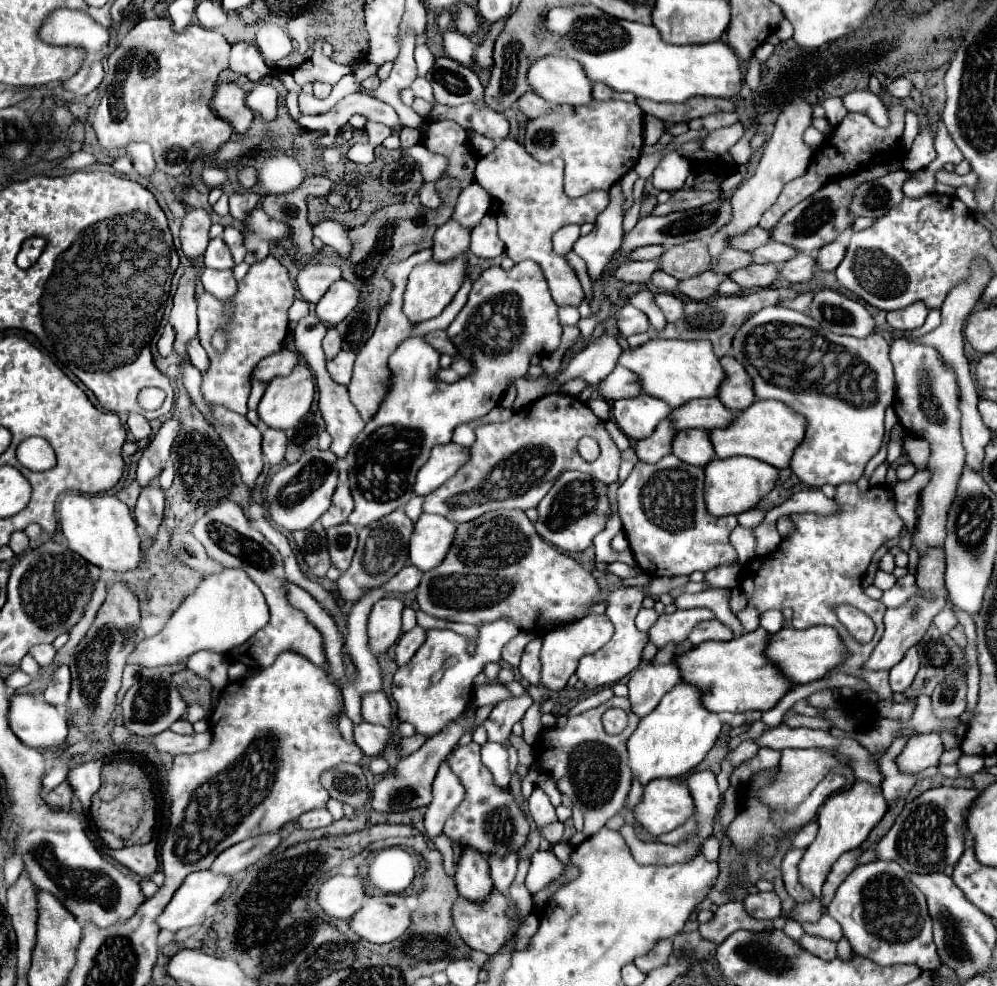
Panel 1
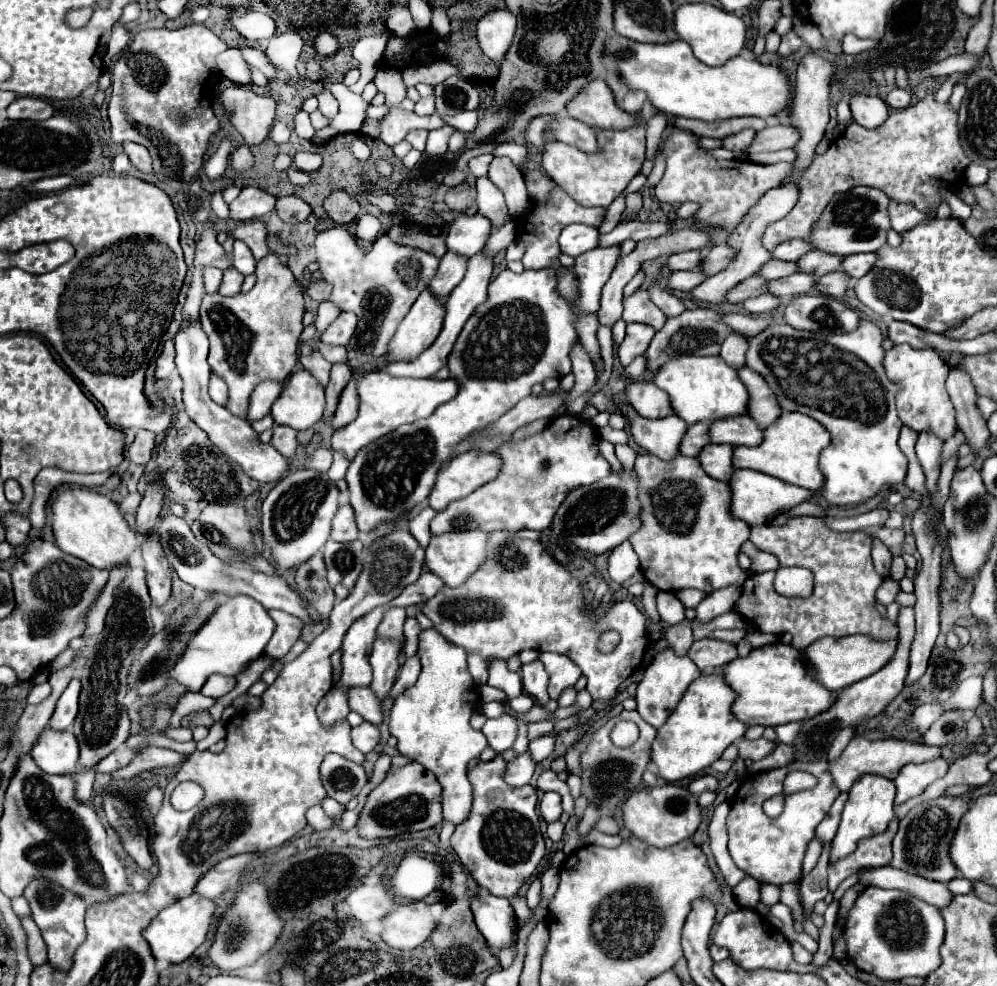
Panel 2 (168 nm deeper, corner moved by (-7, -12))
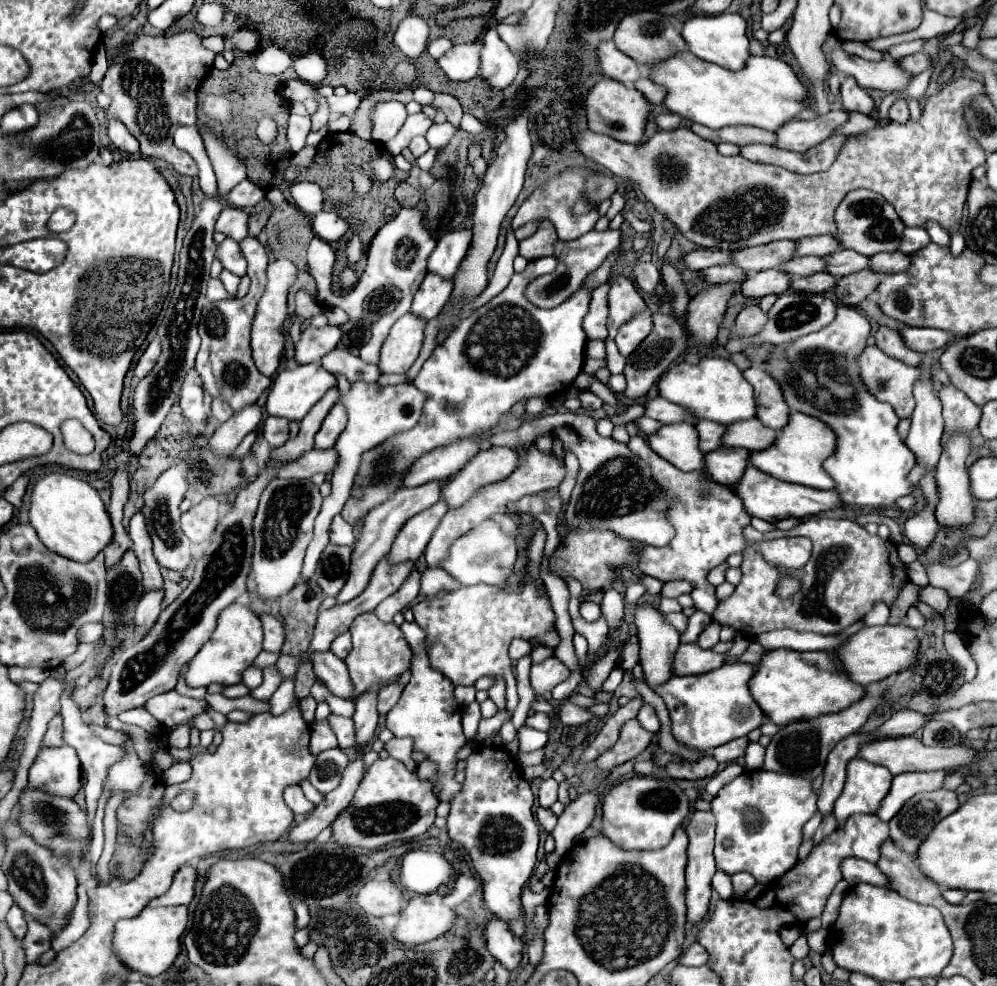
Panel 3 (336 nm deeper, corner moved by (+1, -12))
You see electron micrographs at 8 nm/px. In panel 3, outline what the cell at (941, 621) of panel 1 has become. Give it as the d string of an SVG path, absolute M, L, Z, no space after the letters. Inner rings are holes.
M946 631L946 633L944 633L944 645L946 645L946 651L964 667L964 671L966 671L966 681L972 681L972 679L976 677L976 663L974 663L974 659L970 657L970 653L968 653L966 645L962 643L962 639L960 639L956 633Z

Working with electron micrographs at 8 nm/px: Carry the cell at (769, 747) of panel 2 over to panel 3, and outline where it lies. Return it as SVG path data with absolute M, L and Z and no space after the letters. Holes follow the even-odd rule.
M746 737L732 739L732 743L726 743L726 745L722 745L722 747L712 749L712 755L714 755L714 759L716 759L718 763L732 763L732 761L736 761L738 757L744 755L746 745L748 745L748 739L746 739Z

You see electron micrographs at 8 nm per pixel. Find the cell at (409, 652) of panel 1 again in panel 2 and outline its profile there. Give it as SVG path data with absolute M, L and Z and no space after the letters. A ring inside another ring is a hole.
M418 655L406 657L406 661L404 661L404 665L400 669L400 675L398 675L398 679L396 679L390 695L392 697L398 697L404 689L408 689L410 685L416 683L418 675L420 675L420 659L418 659Z

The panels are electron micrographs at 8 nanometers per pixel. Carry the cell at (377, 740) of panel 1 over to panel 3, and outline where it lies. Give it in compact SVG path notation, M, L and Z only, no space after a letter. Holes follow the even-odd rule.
M330 715L328 723L332 727L332 731L338 737L338 745L340 749L348 749L356 745L356 735L354 735L354 721L348 717L340 717L340 715Z

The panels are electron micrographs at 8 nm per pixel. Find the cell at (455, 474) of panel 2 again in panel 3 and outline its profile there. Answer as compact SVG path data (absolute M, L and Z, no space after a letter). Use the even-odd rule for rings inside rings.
M490 447L472 457L456 475L444 481L442 499L450 507L464 505L480 487L506 479L518 467L518 453L510 447Z

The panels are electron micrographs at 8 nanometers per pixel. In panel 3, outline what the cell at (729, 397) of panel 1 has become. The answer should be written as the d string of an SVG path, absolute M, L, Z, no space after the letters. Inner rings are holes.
M752 365L750 369L744 371L744 377L752 383L754 395L756 395L756 405L758 405L758 419L766 425L772 427L774 431L780 431L790 417L790 407L784 401L782 389L770 373L766 373L760 365Z

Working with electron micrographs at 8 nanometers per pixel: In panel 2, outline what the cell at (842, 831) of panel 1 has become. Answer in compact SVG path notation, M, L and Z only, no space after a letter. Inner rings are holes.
M864 775L852 785L850 797L848 797L844 811L842 811L840 829L832 841L832 847L830 847L830 863L838 861L846 855L852 855L858 847L858 841L862 841L864 837L874 837L874 835L880 835L888 829L890 821L894 819L894 809L892 809L894 797L896 797L894 781L888 781L878 775L868 775L868 777Z

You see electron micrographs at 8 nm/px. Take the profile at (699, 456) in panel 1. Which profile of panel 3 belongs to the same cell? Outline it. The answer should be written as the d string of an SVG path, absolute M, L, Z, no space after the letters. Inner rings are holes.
M720 447L706 453L706 471L714 477L714 481L722 485L736 485L748 467L750 455L752 453L748 449Z

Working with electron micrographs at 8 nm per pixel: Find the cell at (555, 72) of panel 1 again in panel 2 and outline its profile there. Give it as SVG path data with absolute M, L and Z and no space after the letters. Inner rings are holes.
M592 79L578 95L566 103L566 113L590 127L600 129L624 129L630 127L638 117L624 115L612 99L612 91L602 79Z

